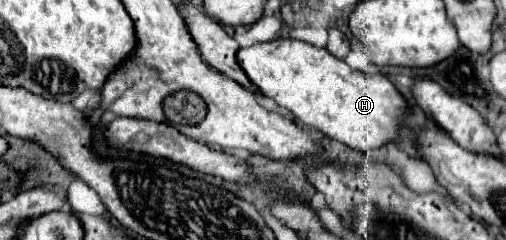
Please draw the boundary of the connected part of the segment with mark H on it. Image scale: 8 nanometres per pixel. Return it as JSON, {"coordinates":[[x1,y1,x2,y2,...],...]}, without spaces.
{"coordinates":[[276,38,240,48,236,60,264,96,290,110,304,124,314,126,350,148,368,152,396,138,396,126,406,102,384,74,352,70,326,48,316,48,294,38]]}

